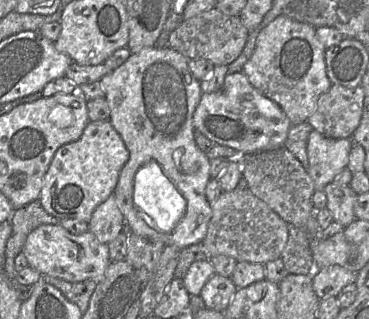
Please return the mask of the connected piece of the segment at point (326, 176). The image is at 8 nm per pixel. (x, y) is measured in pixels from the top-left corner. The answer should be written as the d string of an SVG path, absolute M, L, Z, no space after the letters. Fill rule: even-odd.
M312 130L307 143L307 173L315 191L323 190L347 167L352 144L351 138L332 139Z

